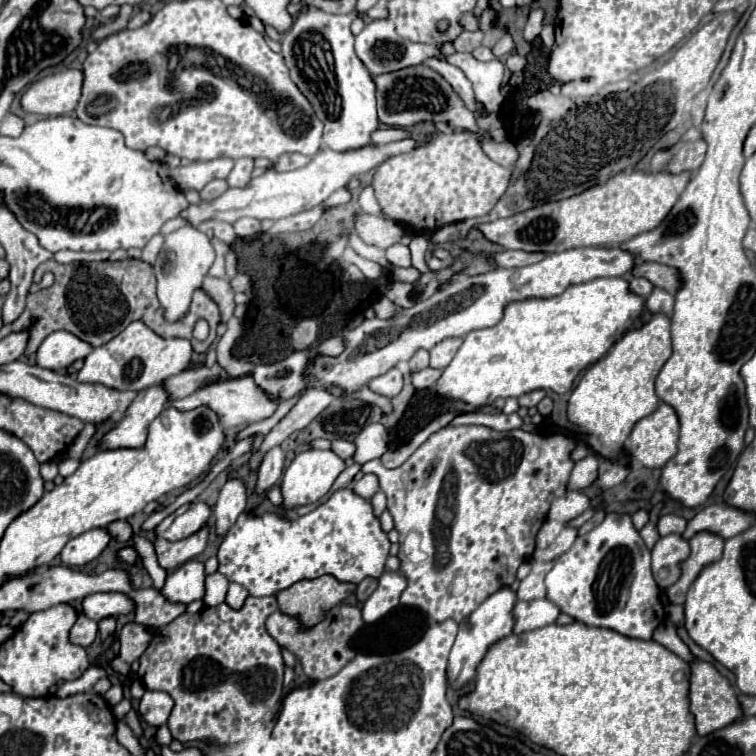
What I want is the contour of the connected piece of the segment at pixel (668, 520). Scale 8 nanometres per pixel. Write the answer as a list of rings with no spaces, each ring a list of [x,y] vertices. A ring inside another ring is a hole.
[[[669,514],[669,516],[659,516],[657,520],[657,532],[661,536],[667,534],[683,534],[683,528],[687,528],[687,520],[677,516],[677,514]]]

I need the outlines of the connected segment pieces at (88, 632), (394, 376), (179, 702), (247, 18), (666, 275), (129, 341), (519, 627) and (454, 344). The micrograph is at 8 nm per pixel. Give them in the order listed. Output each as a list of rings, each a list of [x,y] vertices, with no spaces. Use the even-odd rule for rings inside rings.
[[[79,614],[75,626],[71,628],[71,642],[87,648],[95,638],[97,638],[97,622]]]
[[[391,368],[389,372],[385,372],[383,376],[377,376],[375,380],[369,382],[369,388],[377,394],[383,394],[387,398],[393,398],[401,392],[403,388],[403,376],[397,368]]]
[[[249,596],[241,610],[233,610],[227,604],[205,608],[197,614],[181,614],[171,624],[157,630],[151,644],[141,656],[137,676],[147,690],[163,690],[175,700],[175,708],[169,716],[169,730],[175,740],[187,744],[191,740],[203,740],[209,746],[235,746],[243,742],[249,728],[265,716],[269,698],[283,698],[283,658],[279,644],[267,634],[265,620],[277,610],[275,596],[253,598]]]
[[[243,10],[242,17],[240,19],[235,18],[235,20],[243,20],[243,22],[247,22],[247,24],[249,24],[249,26],[251,26],[255,32],[259,32],[259,34],[265,38],[265,26],[262,22],[263,20],[259,20],[259,18],[257,18],[257,14],[255,14],[255,10],[253,11],[254,15],[245,15],[245,12]]]
[[[637,262],[631,272],[633,272],[633,276],[643,276],[643,278],[651,280],[651,284],[655,284],[657,288],[663,288],[671,294],[675,294],[679,288],[677,270],[671,266],[655,264],[655,262]]]
[[[135,320],[113,340],[99,348],[93,348],[93,352],[85,358],[77,380],[89,384],[103,384],[115,390],[139,392],[155,382],[163,382],[167,376],[183,372],[189,366],[191,356],[193,348],[187,338],[163,338],[155,330],[147,328],[147,324],[143,324],[141,320]]]
[[[531,600],[531,602],[517,602],[515,604],[515,634],[521,634],[523,630],[537,630],[543,626],[549,626],[559,616],[559,606],[551,604],[551,600]]]
[[[447,338],[439,344],[435,344],[435,348],[429,350],[431,352],[431,368],[445,368],[453,360],[461,342],[463,342],[463,338]]]

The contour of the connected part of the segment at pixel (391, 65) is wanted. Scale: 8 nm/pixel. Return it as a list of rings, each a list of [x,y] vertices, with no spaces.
[[[371,20],[361,30],[361,34],[355,36],[355,52],[373,76],[385,74],[385,72],[395,72],[395,70],[401,70],[407,66],[417,66],[417,64],[423,64],[429,56],[437,56],[437,50],[431,44],[413,44],[413,42],[401,38],[395,32],[395,26],[391,20]]]

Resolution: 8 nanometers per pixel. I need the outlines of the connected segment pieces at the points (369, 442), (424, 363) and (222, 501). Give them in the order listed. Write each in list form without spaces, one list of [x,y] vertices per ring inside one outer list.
[[[381,422],[363,428],[363,432],[355,438],[355,446],[357,446],[353,456],[355,462],[365,464],[369,460],[381,458],[387,452],[387,440],[389,440],[387,428]]]
[[[419,350],[419,352],[415,352],[415,356],[409,360],[409,368],[411,368],[411,372],[415,372],[415,370],[423,370],[423,368],[427,368],[429,366],[429,352],[427,350]]]
[[[229,478],[219,492],[217,504],[213,506],[217,534],[225,534],[233,526],[237,516],[245,510],[245,504],[247,504],[245,482],[241,478]]]

